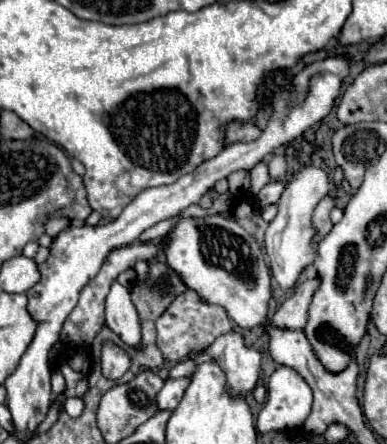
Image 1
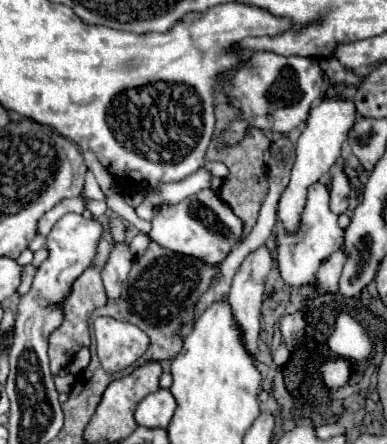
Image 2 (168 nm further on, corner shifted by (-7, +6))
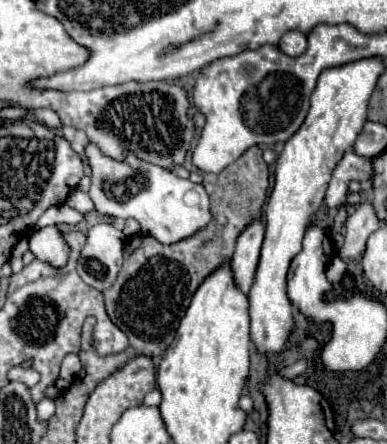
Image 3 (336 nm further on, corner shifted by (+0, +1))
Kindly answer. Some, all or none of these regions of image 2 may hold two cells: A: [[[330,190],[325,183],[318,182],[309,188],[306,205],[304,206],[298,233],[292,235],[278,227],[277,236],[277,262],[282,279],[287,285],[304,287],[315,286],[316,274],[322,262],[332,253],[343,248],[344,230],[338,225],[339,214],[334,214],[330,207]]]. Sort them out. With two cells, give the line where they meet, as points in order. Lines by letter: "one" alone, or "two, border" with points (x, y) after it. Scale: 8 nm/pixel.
A: one

